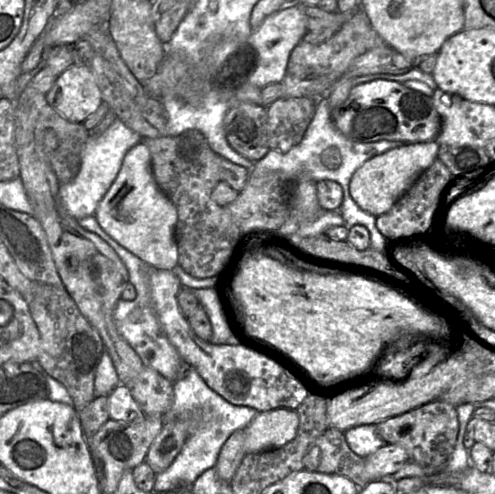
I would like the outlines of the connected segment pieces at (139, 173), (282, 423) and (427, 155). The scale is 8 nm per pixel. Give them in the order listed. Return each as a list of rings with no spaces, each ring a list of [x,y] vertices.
[[[144,140],[126,153],[115,181],[94,216],[106,234],[153,268],[173,270],[178,265],[177,210],[152,174],[151,154]]]
[[[277,408],[258,413],[245,428],[245,453],[258,453],[279,448],[291,441],[298,429],[297,412]]]
[[[435,140],[408,143],[367,160],[351,178],[349,191],[352,199],[362,210],[375,217],[386,213],[434,162],[438,149],[439,145]]]

